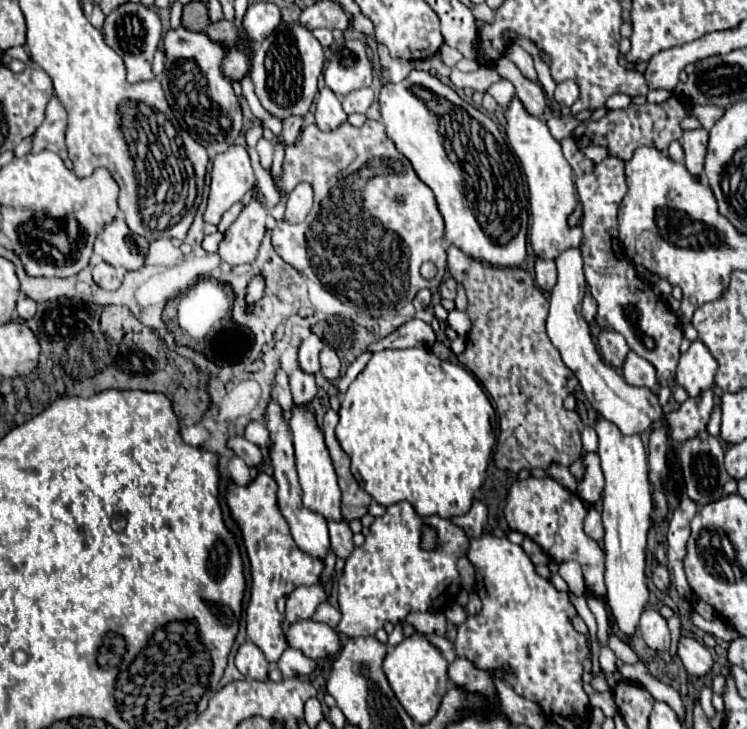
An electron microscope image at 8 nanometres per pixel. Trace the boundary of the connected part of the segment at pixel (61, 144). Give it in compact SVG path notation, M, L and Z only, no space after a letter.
M53 96L47 104L45 120L35 132L31 152L41 152L41 150L59 152L59 150L63 150L65 148L65 128L67 128L67 112L65 112L63 104L59 102L59 98Z

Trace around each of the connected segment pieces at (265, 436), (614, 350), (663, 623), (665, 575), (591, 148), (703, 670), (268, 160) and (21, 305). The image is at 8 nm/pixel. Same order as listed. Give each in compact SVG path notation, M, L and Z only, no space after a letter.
M251 422L245 430L245 438L261 448L269 448L271 446L271 436L269 436L269 430L265 428L265 424L261 422Z
M601 330L599 334L599 346L601 346L601 356L607 364L611 364L613 368L621 370L627 354L629 354L629 346L625 342L625 338L621 334L615 334L613 330Z
M653 608L643 610L641 620L639 620L639 630L643 640L647 642L647 646L651 646L653 650L669 650L671 646L671 636L669 636L669 628L667 628L667 620Z
M659 566L659 568L653 570L653 584L655 584L659 590L667 590L669 582L671 582L671 570L667 570L667 568L663 568L663 566Z
M590 144L585 148L579 148L579 150L581 150L581 152L583 152L583 154L587 156L587 158L589 158L595 163L601 162L604 158L609 155L607 148L593 144Z
M681 636L677 648L679 648L677 654L679 654L685 670L689 672L689 676L693 676L693 678L705 678L707 674L711 674L713 656L711 656L711 652L705 646L701 646L693 638Z
M261 138L256 145L256 150L259 154L261 165L269 171L271 169L274 156L274 146L272 142Z
M21 296L19 302L17 302L17 314L19 314L19 318L23 318L23 320L33 318L35 306L37 306L35 300L31 300L31 298L27 298L27 296Z

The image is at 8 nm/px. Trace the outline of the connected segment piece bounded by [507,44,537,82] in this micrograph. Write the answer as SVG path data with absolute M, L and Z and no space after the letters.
M513 44L509 50L507 50L507 58L511 58L515 62L515 66L521 70L521 74L531 80L531 82L537 82L537 72L533 68L533 58L517 44Z

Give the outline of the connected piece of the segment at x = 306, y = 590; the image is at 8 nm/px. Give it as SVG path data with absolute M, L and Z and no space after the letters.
M297 586L287 596L285 620L295 624L313 616L315 608L325 600L325 592L321 586Z

